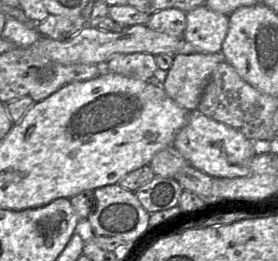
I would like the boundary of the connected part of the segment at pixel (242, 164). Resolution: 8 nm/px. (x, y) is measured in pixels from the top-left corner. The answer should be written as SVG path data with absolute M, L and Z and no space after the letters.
M198 109L190 111L187 123L175 136L173 147L190 165L217 178L247 176L251 161L259 149L255 142L239 130L204 115Z

